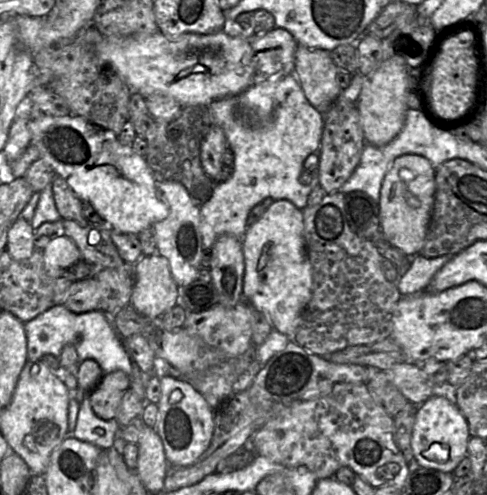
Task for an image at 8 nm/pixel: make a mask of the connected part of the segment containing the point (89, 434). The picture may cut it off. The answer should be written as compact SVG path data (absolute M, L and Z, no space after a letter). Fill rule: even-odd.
M86 396L79 403L76 428L72 435L78 440L88 442L101 449L108 450L121 433L121 427L115 419L103 420L94 413L89 398Z

